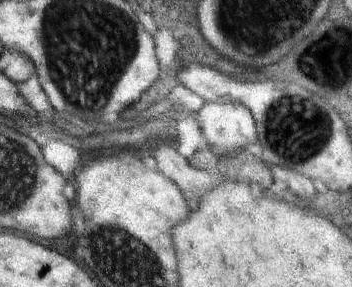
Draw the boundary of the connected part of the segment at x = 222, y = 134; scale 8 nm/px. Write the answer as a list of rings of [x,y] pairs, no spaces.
[[[205,103],[195,115],[205,141],[219,155],[258,141],[255,119],[241,103]]]

